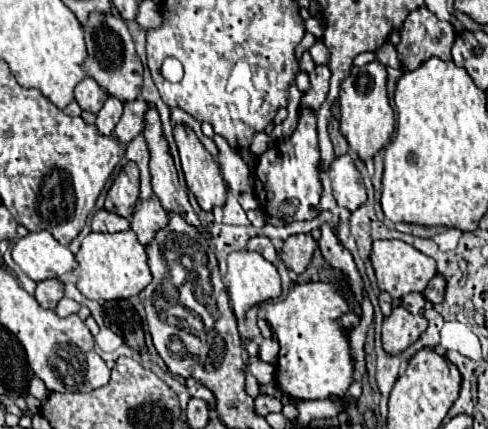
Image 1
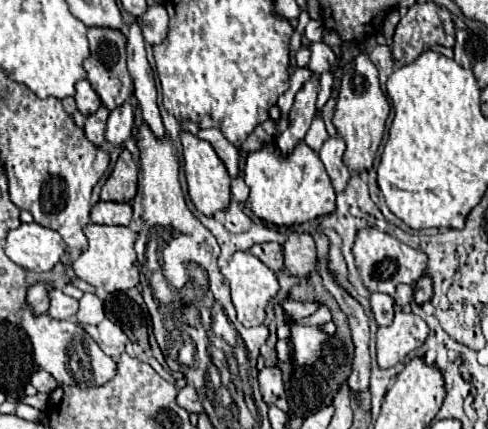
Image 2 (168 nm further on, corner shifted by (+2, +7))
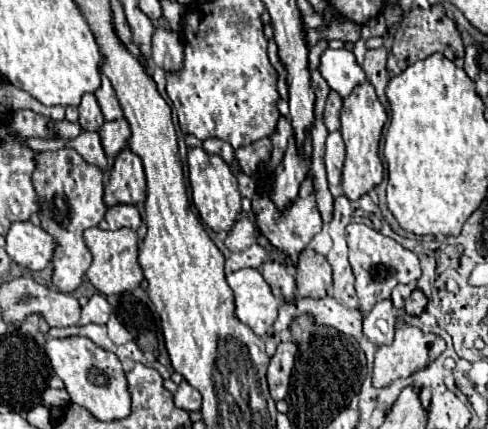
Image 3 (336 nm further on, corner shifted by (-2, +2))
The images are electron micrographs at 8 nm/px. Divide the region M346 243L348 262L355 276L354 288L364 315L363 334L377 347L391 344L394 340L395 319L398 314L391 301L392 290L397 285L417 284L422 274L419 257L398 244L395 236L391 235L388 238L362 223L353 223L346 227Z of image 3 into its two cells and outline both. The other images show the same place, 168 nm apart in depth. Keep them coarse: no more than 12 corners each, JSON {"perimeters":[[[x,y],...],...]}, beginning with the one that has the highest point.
{"perimeters":[[[362,223],[346,227],[363,315],[417,284],[419,257]],[[391,299],[364,315],[363,334],[377,347],[393,343]]]}

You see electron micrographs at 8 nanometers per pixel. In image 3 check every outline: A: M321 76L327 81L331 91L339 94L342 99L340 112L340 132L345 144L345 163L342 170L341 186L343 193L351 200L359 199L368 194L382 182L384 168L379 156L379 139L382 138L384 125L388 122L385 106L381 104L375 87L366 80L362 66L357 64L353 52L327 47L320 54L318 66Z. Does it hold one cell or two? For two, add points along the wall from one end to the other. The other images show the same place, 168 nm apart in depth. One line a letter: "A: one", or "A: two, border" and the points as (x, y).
A: two, border (365, 80), (359, 83), (347, 97), (342, 99)

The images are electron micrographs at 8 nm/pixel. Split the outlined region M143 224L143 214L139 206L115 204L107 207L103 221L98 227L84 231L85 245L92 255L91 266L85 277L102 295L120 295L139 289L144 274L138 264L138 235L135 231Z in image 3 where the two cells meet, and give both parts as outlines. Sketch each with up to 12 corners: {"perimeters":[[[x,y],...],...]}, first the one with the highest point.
{"perimeters":[[[115,204],[107,207],[103,230],[132,228],[143,224],[139,206]],[[132,228],[84,231],[85,277],[102,295],[139,289]]]}

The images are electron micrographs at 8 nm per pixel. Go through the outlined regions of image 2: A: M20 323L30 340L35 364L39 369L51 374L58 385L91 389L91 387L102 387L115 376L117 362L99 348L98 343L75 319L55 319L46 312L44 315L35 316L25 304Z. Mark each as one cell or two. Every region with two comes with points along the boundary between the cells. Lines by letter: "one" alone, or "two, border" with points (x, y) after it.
A: one

